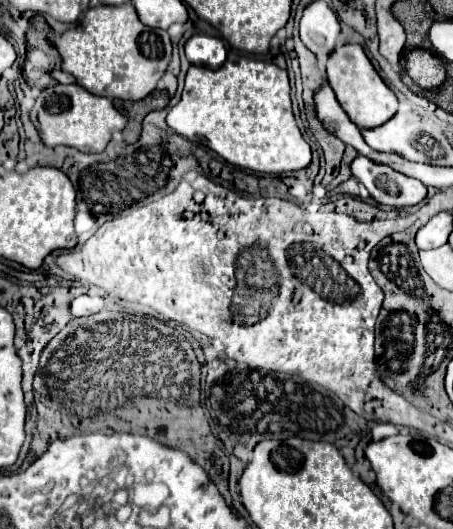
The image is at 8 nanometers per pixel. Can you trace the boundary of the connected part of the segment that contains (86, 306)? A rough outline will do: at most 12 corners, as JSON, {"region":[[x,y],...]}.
{"region":[[84,294],[72,302],[72,316],[104,310],[104,298]]}

